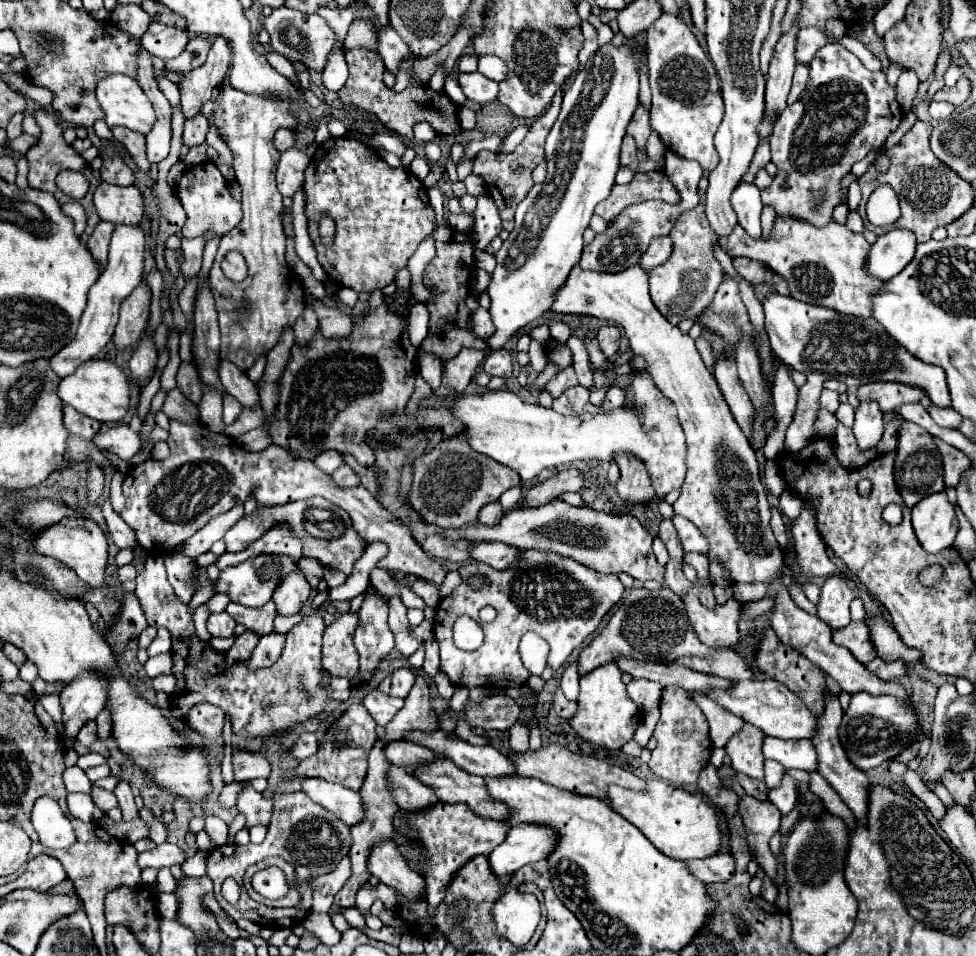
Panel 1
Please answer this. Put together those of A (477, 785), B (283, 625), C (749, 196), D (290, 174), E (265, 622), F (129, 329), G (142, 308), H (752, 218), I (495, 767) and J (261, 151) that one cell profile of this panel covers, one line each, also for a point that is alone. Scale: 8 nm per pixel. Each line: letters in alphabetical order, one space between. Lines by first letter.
A
B
C H
D
E
F G
I
J

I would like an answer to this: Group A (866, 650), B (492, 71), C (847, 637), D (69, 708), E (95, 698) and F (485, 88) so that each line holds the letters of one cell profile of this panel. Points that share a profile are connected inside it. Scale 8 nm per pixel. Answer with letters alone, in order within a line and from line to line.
A C
B
D E
F

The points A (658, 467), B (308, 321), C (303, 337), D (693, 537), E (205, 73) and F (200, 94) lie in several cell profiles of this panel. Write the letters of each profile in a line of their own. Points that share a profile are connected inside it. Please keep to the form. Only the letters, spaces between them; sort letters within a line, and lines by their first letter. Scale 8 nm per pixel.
A
B C
D
E F

